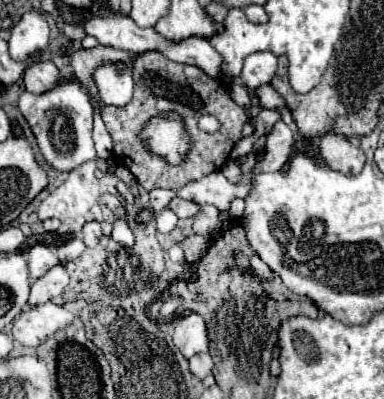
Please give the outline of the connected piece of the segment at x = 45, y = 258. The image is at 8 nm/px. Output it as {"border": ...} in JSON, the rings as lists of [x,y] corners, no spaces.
{"border":[[[37,244],[27,252],[27,268],[29,268],[31,280],[41,278],[55,264],[57,264],[57,258],[53,256],[51,248],[47,248],[43,244]]]}

